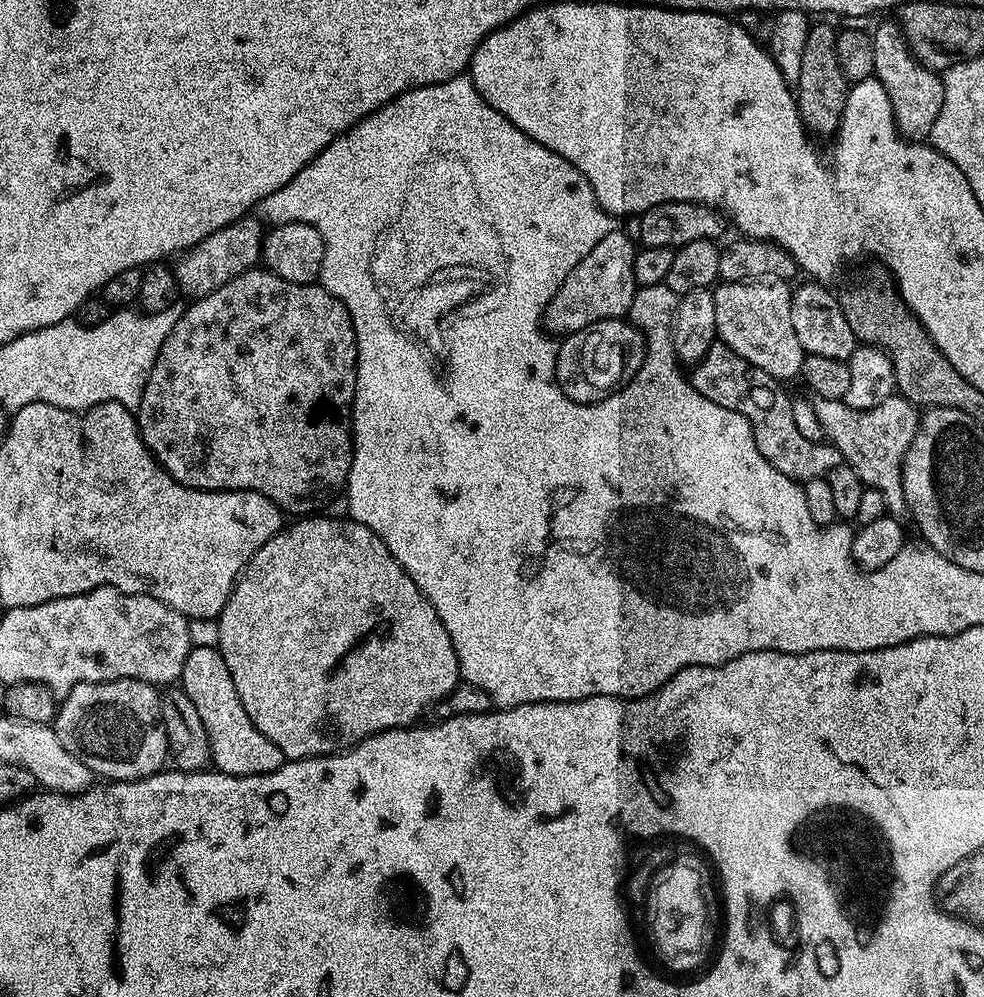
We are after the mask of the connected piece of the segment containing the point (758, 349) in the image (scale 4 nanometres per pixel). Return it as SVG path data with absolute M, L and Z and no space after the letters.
M743 280L717 283L713 291L716 335L719 343L746 358L773 381L796 380L806 355L794 334L792 293L787 280Z

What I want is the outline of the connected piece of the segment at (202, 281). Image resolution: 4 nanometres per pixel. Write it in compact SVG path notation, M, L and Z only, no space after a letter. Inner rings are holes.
M241 218L234 224L227 224L222 230L210 234L193 248L187 249L175 261L174 271L179 291L188 298L199 298L218 290L226 282L233 280L238 274L249 272L262 260L265 229L256 218ZM181 259L181 260L180 260ZM180 260L180 261L179 261Z

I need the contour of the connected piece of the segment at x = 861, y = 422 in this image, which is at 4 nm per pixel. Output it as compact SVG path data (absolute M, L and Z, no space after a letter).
M894 394L886 398L878 406L874 406L865 412L854 410L843 400L812 400L814 414L818 414L818 422L822 422L822 428L827 443L832 444L848 459L848 465L856 471L865 488L873 488L882 494L885 509L892 514L903 513L906 508L904 501L904 456L910 450L910 446L916 437L916 431L920 429L921 413L917 405L910 403L905 396Z

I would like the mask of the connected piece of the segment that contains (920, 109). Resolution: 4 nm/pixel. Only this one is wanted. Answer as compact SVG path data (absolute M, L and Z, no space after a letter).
M884 22L873 29L874 42L874 72L873 77L882 83L890 98L894 110L896 128L906 140L924 142L929 139L934 130L934 122L938 120L945 102L944 81L941 75L917 62L916 56L909 50L904 33L895 22Z

